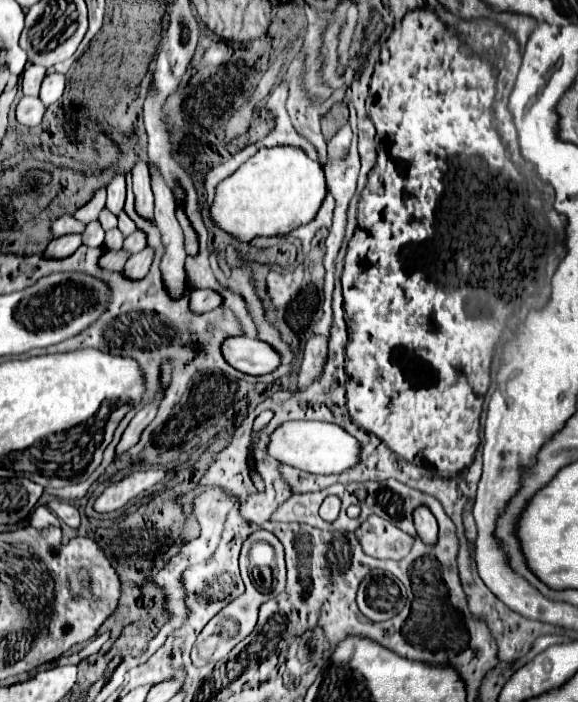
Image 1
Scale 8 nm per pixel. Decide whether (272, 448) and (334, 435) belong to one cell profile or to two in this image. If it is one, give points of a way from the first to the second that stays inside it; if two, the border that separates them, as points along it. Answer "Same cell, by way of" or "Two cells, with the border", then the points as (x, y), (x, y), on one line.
Same cell, by way of (303, 442)

